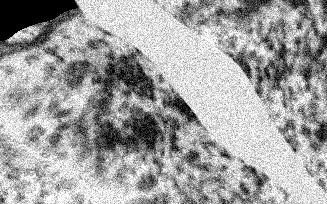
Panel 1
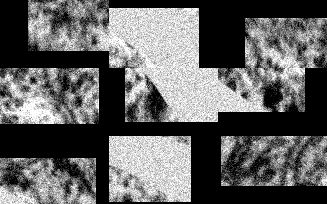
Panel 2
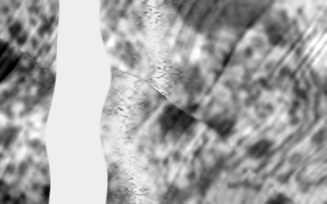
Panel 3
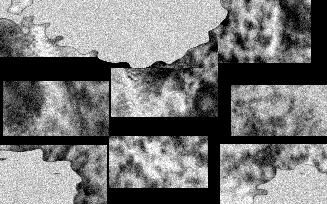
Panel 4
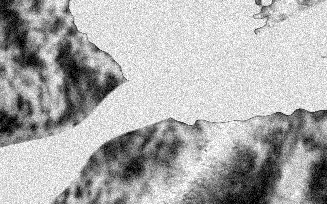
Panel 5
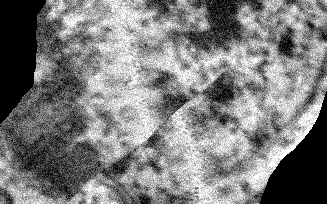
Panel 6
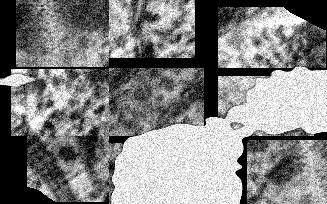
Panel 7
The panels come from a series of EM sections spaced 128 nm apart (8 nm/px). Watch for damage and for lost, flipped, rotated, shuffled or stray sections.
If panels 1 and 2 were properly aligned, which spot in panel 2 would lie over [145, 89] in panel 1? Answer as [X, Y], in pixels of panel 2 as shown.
[51, 202]

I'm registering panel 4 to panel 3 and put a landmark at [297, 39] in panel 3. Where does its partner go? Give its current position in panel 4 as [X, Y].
[73, 101]

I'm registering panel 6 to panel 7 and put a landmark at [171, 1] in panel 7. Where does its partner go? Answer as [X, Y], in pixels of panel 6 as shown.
[159, 184]

